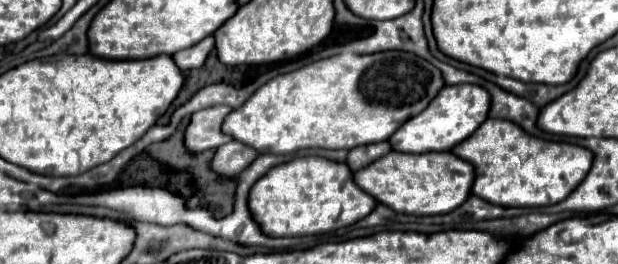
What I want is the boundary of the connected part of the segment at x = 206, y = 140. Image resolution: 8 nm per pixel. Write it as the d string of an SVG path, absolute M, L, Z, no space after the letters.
M214 105L192 115L190 125L186 127L186 147L194 153L216 149L228 143L232 137L222 133L222 121L232 111L228 105Z

